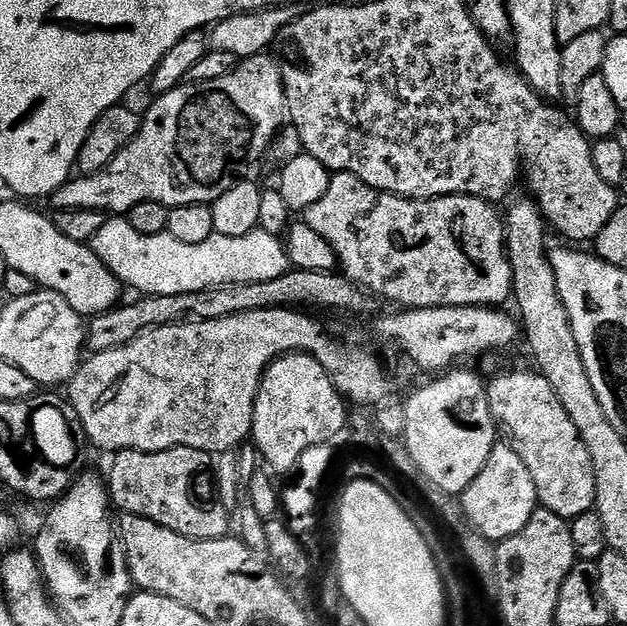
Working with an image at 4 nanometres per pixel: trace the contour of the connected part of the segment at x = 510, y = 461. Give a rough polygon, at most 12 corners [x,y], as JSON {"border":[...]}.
{"border":[[498,441],[459,501],[494,544],[539,509],[519,452]]}

